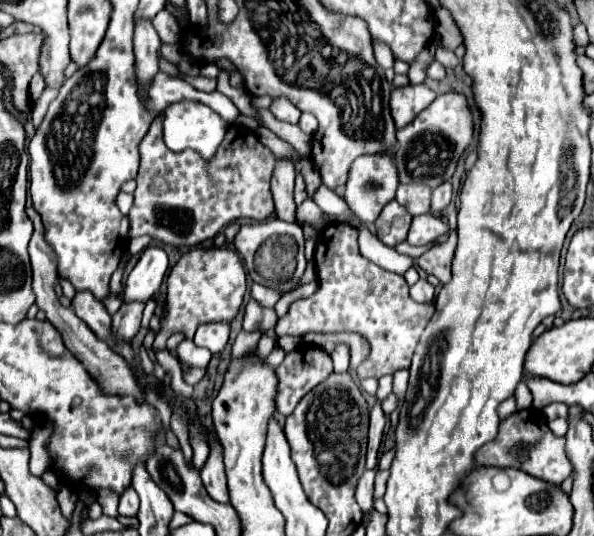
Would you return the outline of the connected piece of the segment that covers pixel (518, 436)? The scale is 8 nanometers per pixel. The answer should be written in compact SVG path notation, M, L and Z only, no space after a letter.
M536 408L518 410L506 420L502 420L498 426L498 436L476 452L476 464L518 468L554 486L560 486L572 474L572 464L564 452L564 438L558 438L550 432L546 416L542 416L542 412Z

